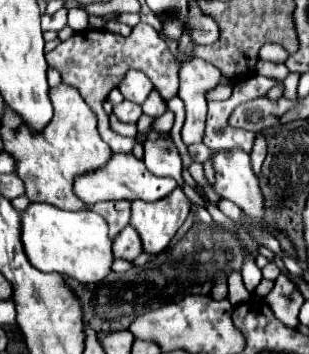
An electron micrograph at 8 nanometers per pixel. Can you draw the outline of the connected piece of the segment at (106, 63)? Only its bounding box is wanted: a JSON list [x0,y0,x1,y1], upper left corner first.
[47,23,179,153]

